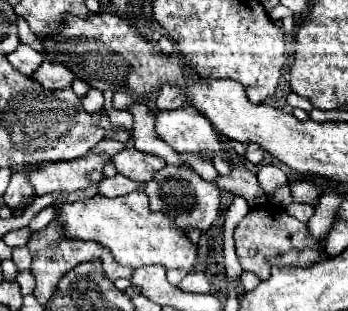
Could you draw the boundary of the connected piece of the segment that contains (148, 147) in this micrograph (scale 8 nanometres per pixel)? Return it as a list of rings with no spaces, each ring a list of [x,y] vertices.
[[[132,104],[128,112],[134,116],[134,128],[132,128],[132,138],[134,138],[134,148],[160,156],[168,166],[186,166],[186,162],[180,160],[178,152],[170,148],[162,138],[158,138],[154,130],[154,120],[156,114],[146,106],[146,104]]]

